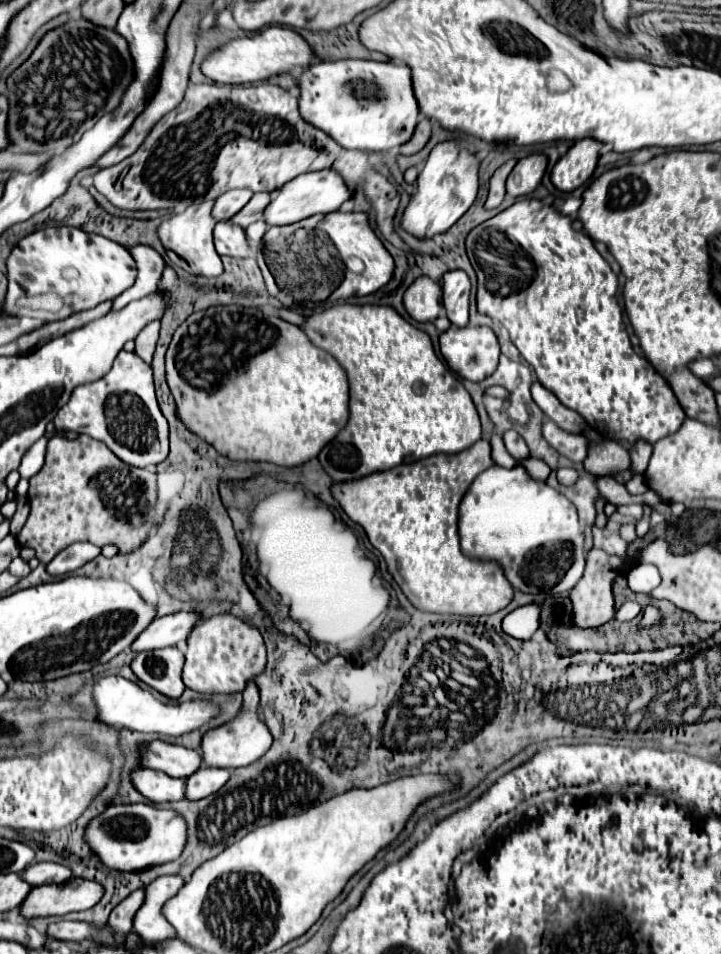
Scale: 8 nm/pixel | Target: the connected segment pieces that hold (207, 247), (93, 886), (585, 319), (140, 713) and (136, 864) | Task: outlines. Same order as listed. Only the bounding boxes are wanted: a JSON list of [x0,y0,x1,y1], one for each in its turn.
[[157,201,223,277],[19,877,103,919],[467,199,687,445],[93,675,217,735],[85,805,185,871]]

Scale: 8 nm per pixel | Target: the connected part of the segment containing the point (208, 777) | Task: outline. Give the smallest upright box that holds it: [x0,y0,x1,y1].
[185,767,229,799]

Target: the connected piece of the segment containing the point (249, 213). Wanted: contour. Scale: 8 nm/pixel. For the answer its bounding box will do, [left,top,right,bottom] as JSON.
[231,193,271,227]

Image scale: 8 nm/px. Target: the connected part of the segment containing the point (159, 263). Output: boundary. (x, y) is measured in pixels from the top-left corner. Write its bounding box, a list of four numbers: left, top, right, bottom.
[113,245,165,309]

